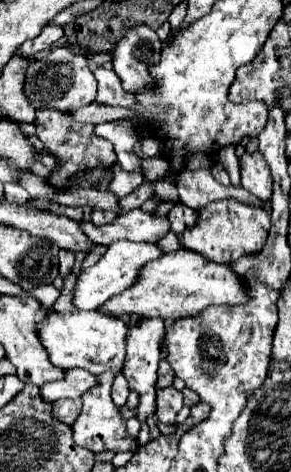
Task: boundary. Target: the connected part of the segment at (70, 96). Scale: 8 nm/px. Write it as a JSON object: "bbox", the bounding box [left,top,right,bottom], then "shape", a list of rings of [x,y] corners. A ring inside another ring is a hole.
{"bbox":[24,47,96,111],"shape":[[[68,47],[52,49],[44,59],[34,61],[26,71],[24,93],[34,109],[60,109],[74,111],[84,105],[94,103],[96,79],[88,67],[86,57],[72,53]]]}

